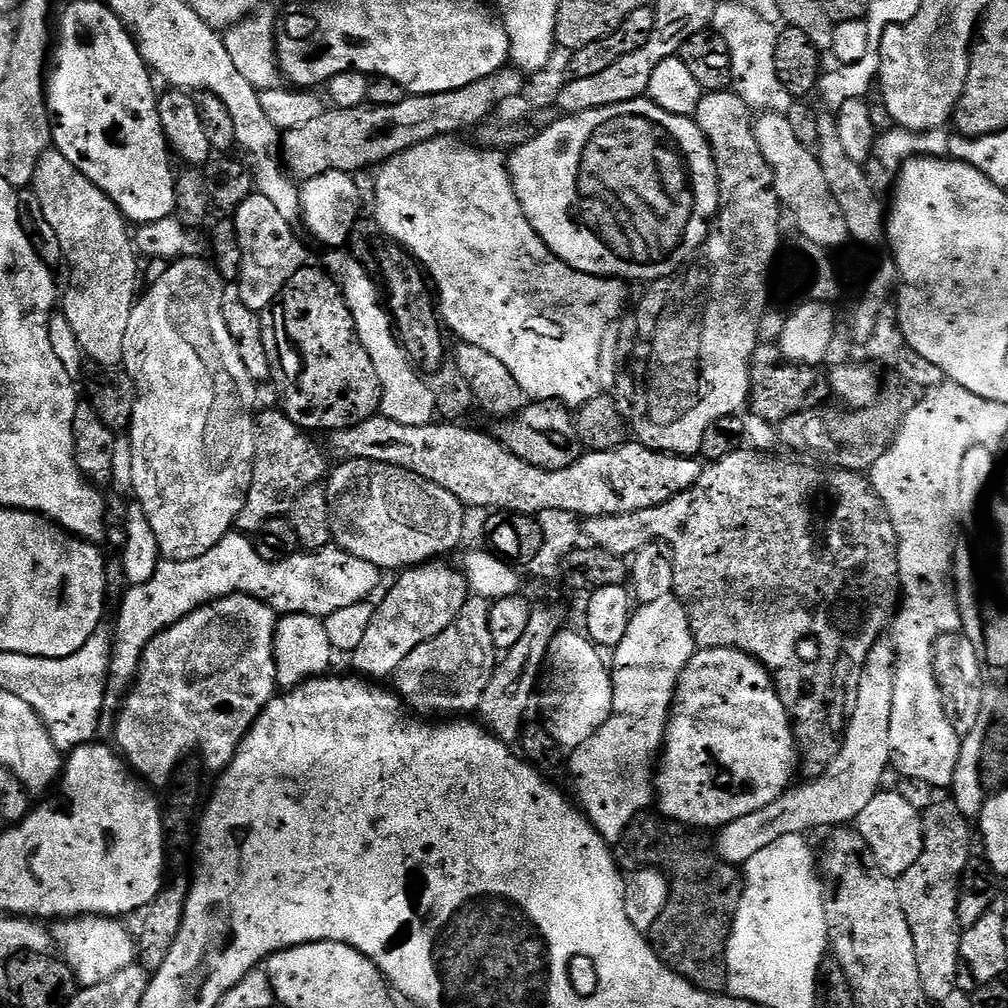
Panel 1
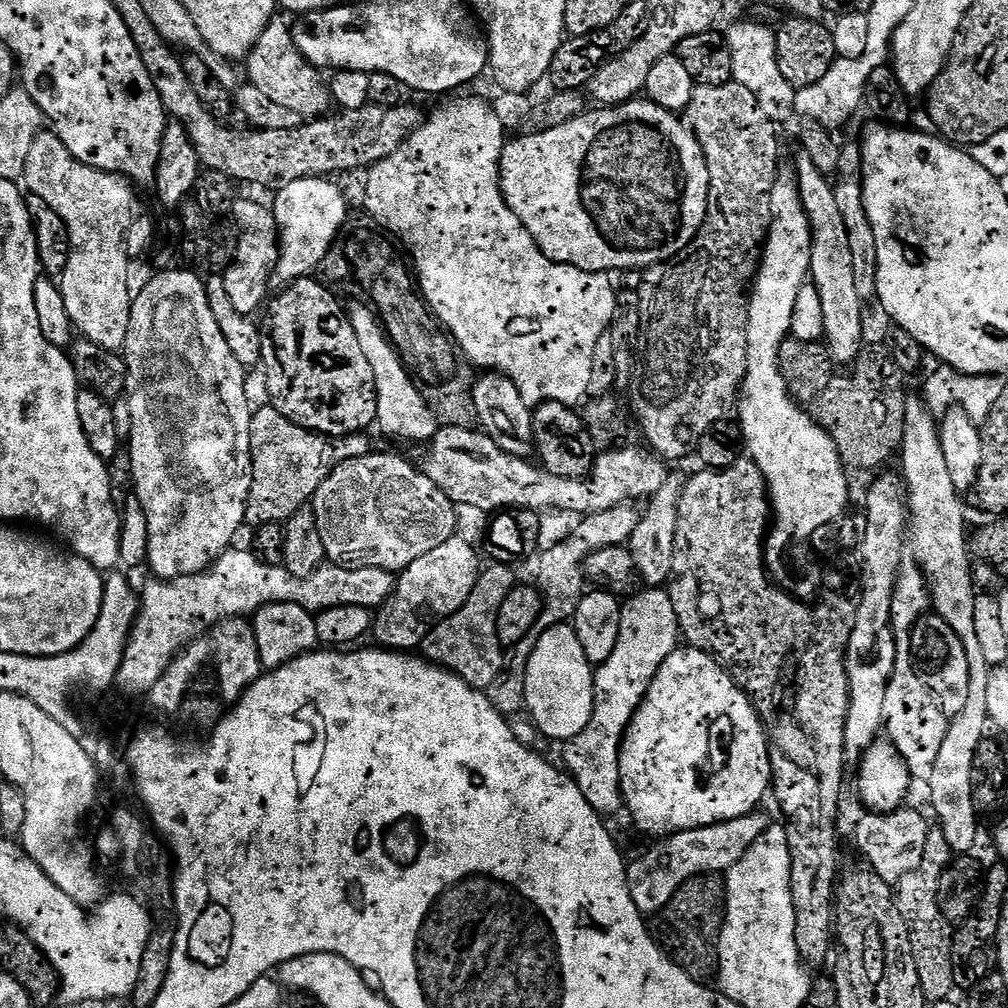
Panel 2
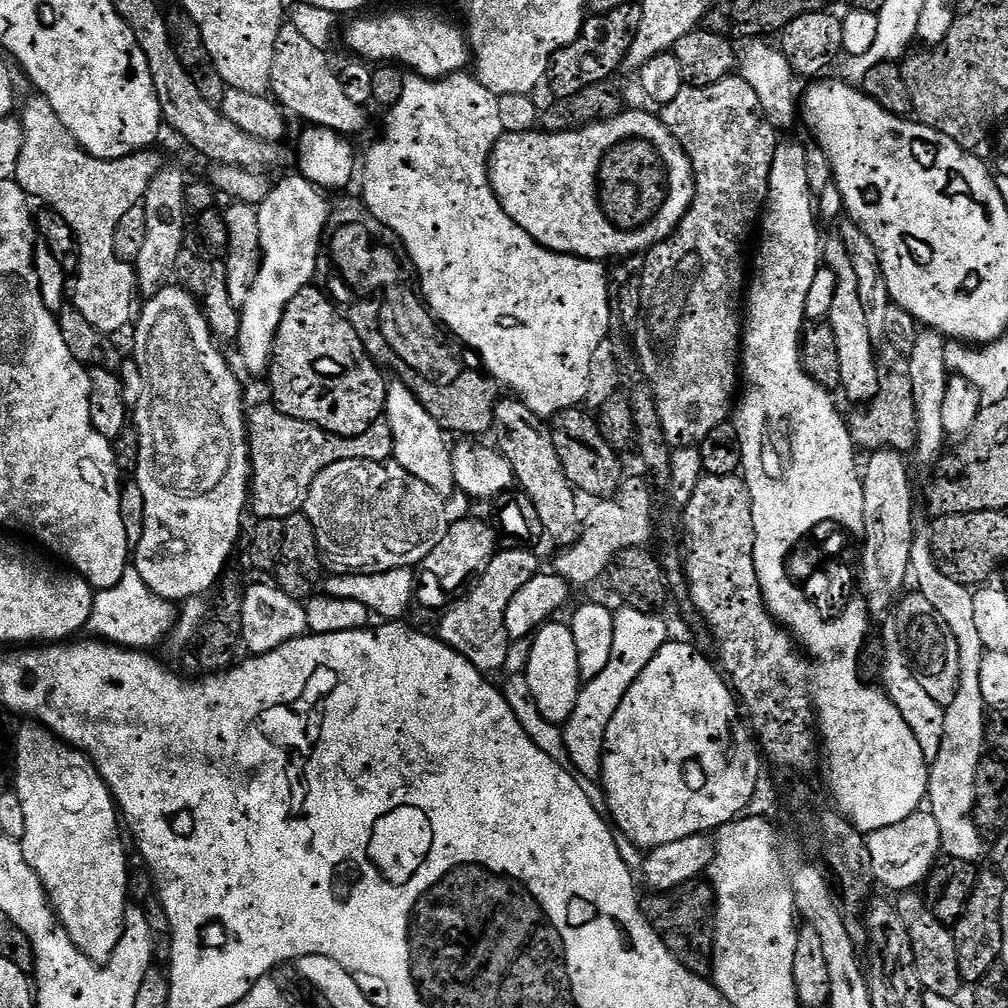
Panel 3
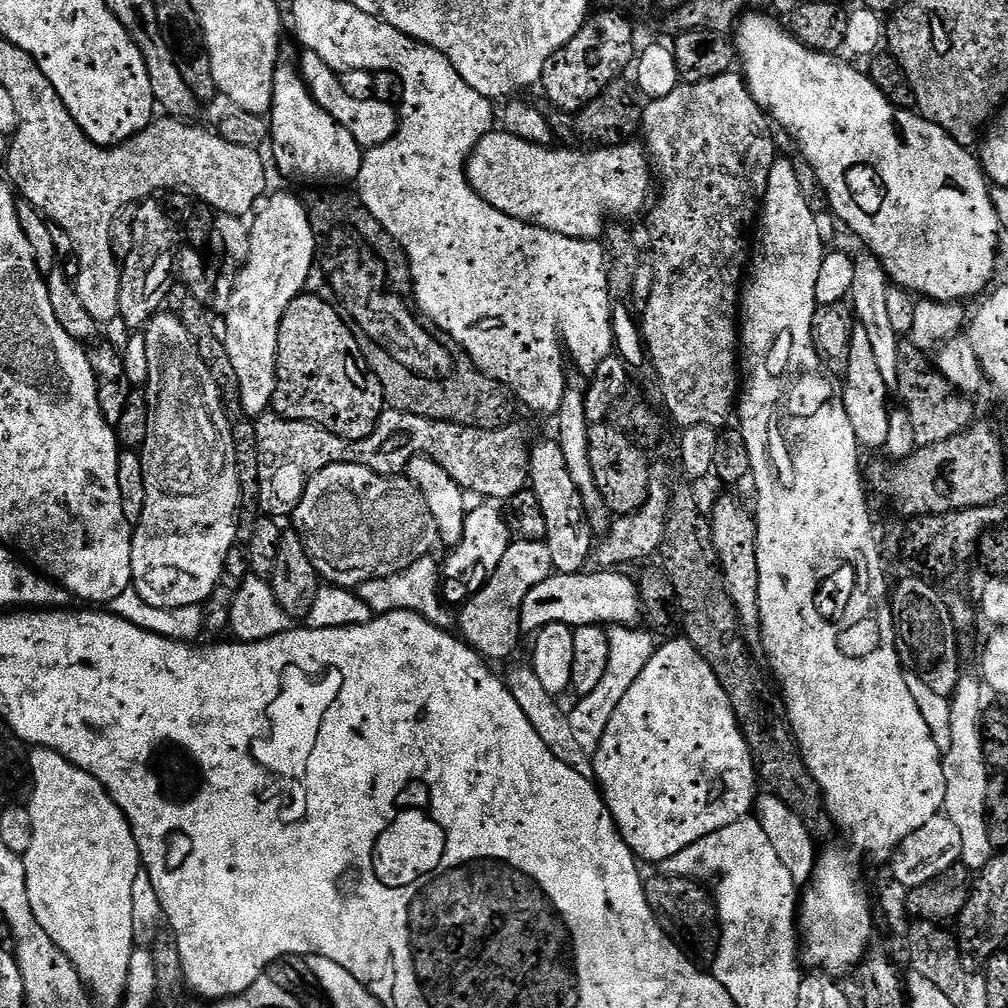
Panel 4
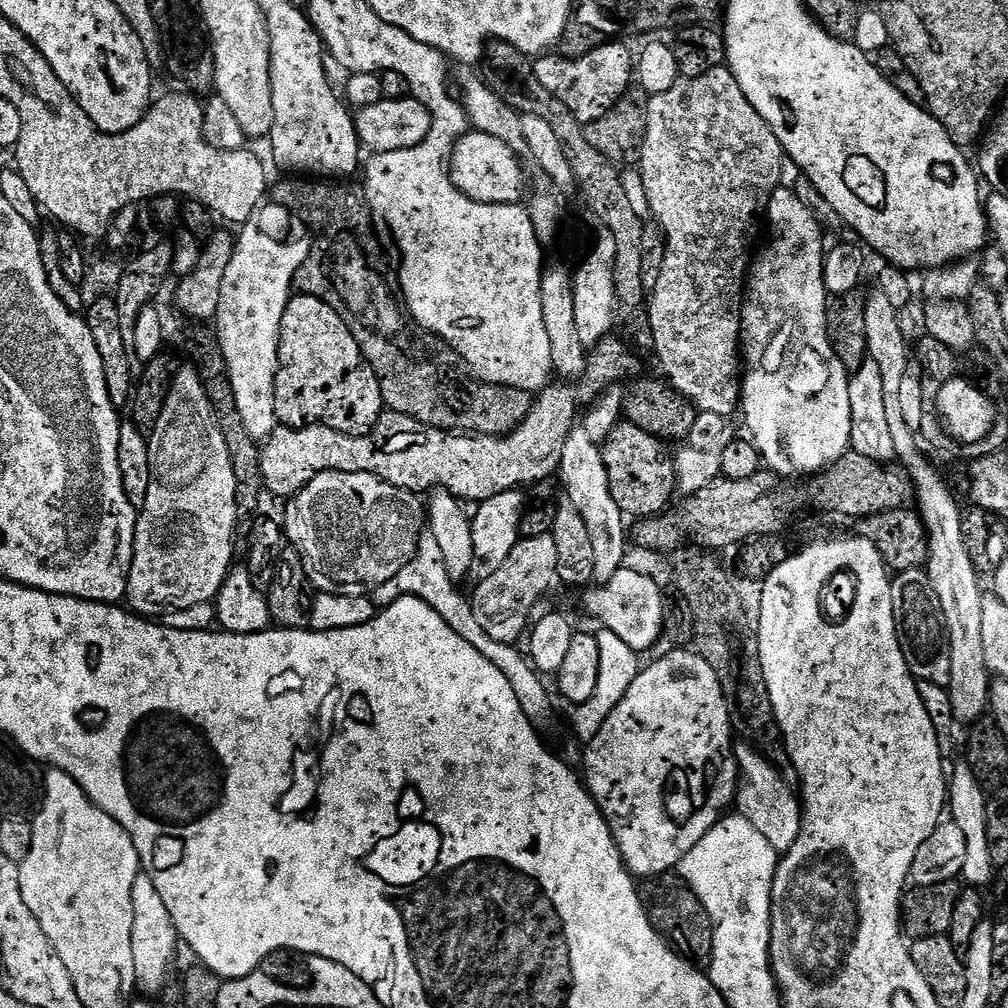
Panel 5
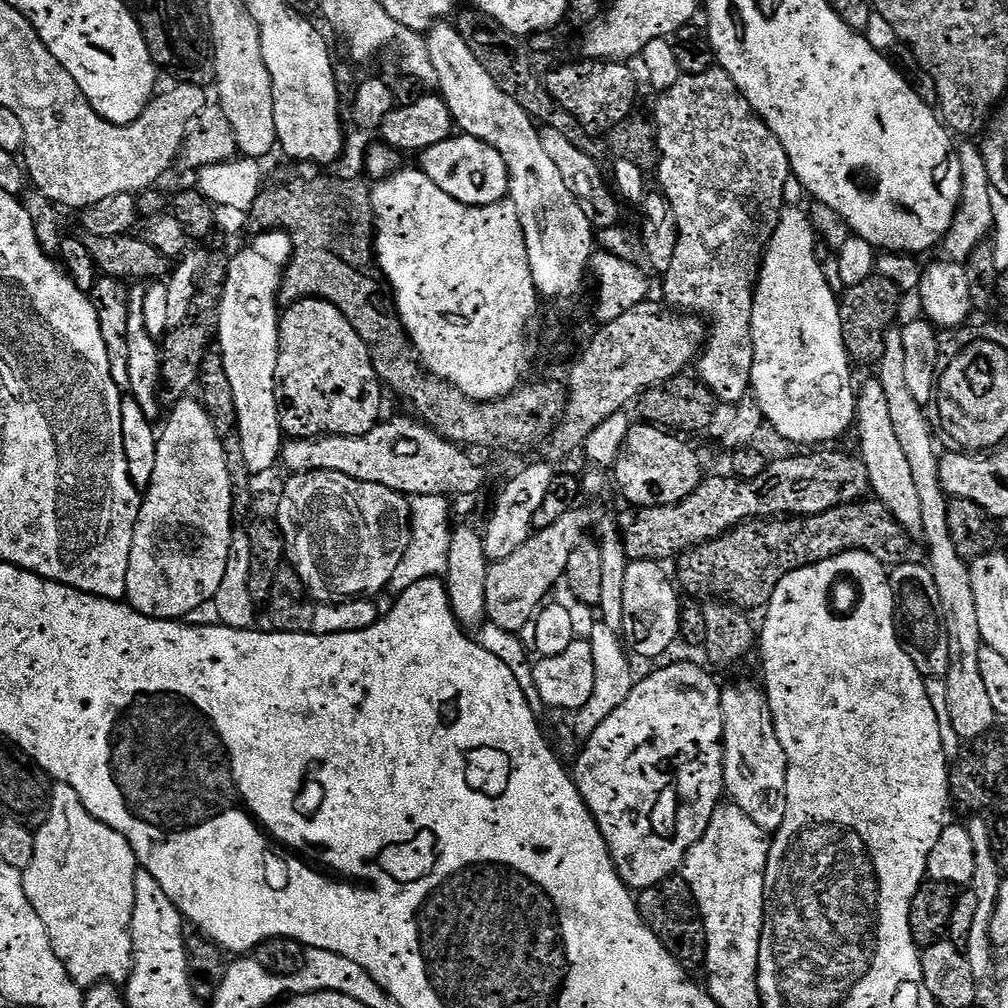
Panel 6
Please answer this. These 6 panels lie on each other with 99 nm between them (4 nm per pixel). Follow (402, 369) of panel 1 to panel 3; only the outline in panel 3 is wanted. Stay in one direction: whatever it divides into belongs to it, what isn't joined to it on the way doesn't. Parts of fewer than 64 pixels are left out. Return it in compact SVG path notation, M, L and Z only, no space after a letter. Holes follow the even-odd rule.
M399 382L389 383L384 411L386 422L392 431L392 454L395 463L400 464L402 470L406 470L414 478L418 478L418 482L426 482L426 486L430 486L430 490L434 490L438 495L451 497L451 492L457 491L452 448L440 422L430 418L430 414L418 402L416 395Z

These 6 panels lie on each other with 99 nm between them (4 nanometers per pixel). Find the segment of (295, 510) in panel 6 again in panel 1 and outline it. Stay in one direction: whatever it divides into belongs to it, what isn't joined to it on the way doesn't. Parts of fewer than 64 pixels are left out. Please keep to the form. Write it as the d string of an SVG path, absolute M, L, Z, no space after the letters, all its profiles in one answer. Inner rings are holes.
M346 460L339 466L341 468L331 469L326 480L330 530L332 544L346 550L350 556L362 558L362 562L370 562L381 570L407 570L443 557L440 556L443 552L450 551L463 538L466 508L458 498L454 498L454 494L450 494L450 490L442 490L442 486L404 468L375 464L369 460Z

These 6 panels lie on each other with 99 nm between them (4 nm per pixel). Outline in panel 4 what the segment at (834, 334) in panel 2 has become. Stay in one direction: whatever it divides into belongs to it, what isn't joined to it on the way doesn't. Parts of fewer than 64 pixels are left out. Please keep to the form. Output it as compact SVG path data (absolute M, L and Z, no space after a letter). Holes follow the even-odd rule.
M859 326L853 327L850 338L850 362L842 377L842 395L846 414L850 418L850 426L854 426L854 438L860 443L861 449L883 449L886 434L890 434L888 384L889 381L878 370L874 346L870 343L866 330Z

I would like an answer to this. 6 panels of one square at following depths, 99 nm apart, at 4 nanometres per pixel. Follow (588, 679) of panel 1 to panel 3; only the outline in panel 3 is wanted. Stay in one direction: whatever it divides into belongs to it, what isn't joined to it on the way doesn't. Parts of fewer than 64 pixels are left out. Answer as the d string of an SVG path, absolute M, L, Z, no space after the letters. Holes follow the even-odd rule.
M549 622L536 629L532 639L532 649L526 669L530 699L536 704L542 718L554 725L563 725L570 718L578 702L582 687L579 674L579 654L574 634L569 625Z

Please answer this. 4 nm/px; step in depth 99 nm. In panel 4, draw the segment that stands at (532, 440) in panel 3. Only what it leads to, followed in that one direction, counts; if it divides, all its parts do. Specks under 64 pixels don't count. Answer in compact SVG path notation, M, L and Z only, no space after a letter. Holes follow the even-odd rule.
M555 439L533 443L528 458L530 490L538 498L542 518L546 518L546 543L550 550L553 569L557 573L574 574L585 571L587 560L594 556L594 529L584 513L582 494L570 478L566 458Z

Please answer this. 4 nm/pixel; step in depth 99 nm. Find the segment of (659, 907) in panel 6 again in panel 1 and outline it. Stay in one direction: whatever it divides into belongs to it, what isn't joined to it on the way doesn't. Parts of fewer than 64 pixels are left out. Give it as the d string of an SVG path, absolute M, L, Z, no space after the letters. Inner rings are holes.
M711 851L704 856L687 856L671 865L668 901L650 931L652 949L663 964L676 972L683 980L689 980L704 992L725 991L728 983L728 935L732 933L732 917L736 914L736 904L740 901L742 876L733 865L727 864Z

